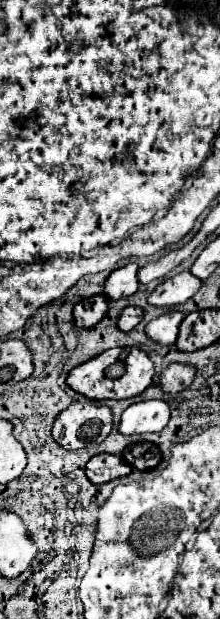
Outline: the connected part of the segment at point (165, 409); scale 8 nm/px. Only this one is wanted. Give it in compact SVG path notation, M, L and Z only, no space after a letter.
M148 399L130 405L118 423L118 431L122 435L140 435L140 433L156 433L166 427L170 419L170 405L160 399Z

